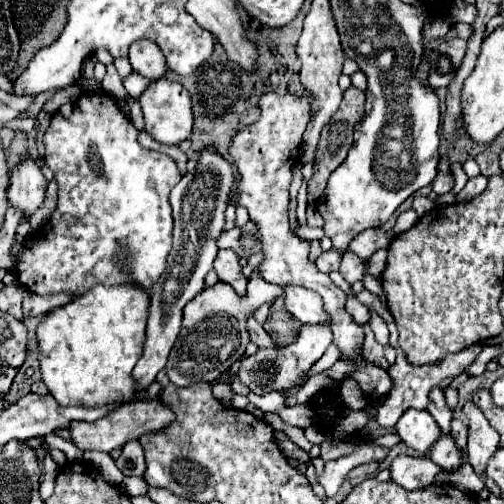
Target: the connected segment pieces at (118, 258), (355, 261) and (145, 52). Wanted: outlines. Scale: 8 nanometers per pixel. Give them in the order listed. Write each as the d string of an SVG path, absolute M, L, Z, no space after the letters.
M83 92L75 100L69 118L53 114L43 134L43 144L45 162L53 170L59 186L57 208L41 228L43 236L31 236L19 254L15 272L23 288L39 296L71 292L77 298L95 284L135 284L151 290L153 282L163 274L173 240L169 192L181 180L181 174L173 158L139 146L137 136L139 132L133 122L119 110L113 96L107 92Z
M351 250L343 254L343 260L341 260L341 268L339 272L343 274L343 278L353 284L357 280L363 280L365 276L365 262L361 262L361 258L357 258Z
M137 40L133 46L129 46L129 62L135 72L149 80L161 78L167 70L161 48L149 40Z

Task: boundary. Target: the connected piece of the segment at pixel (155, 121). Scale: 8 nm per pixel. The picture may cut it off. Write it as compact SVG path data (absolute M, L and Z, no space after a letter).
M161 78L157 82L151 82L147 90L141 94L139 104L143 108L145 116L145 130L161 144L179 144L181 140L191 136L191 126L193 126L193 114L191 114L191 98L189 92L175 80Z

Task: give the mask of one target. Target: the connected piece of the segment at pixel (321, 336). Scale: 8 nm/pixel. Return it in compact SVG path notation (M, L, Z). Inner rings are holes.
M303 326L297 340L293 344L287 344L283 348L257 348L253 356L239 358L239 370L237 378L241 384L245 384L253 394L267 394L267 392L285 392L295 386L299 386L303 376L311 370L311 366L323 356L327 350L327 344L331 342L331 330L327 326Z

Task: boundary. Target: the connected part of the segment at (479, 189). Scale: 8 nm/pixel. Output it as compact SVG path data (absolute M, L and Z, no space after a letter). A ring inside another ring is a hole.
M477 176L477 178L469 178L469 182L465 184L465 188L457 194L457 202L469 202L475 196L483 194L487 188L487 178L485 176Z

